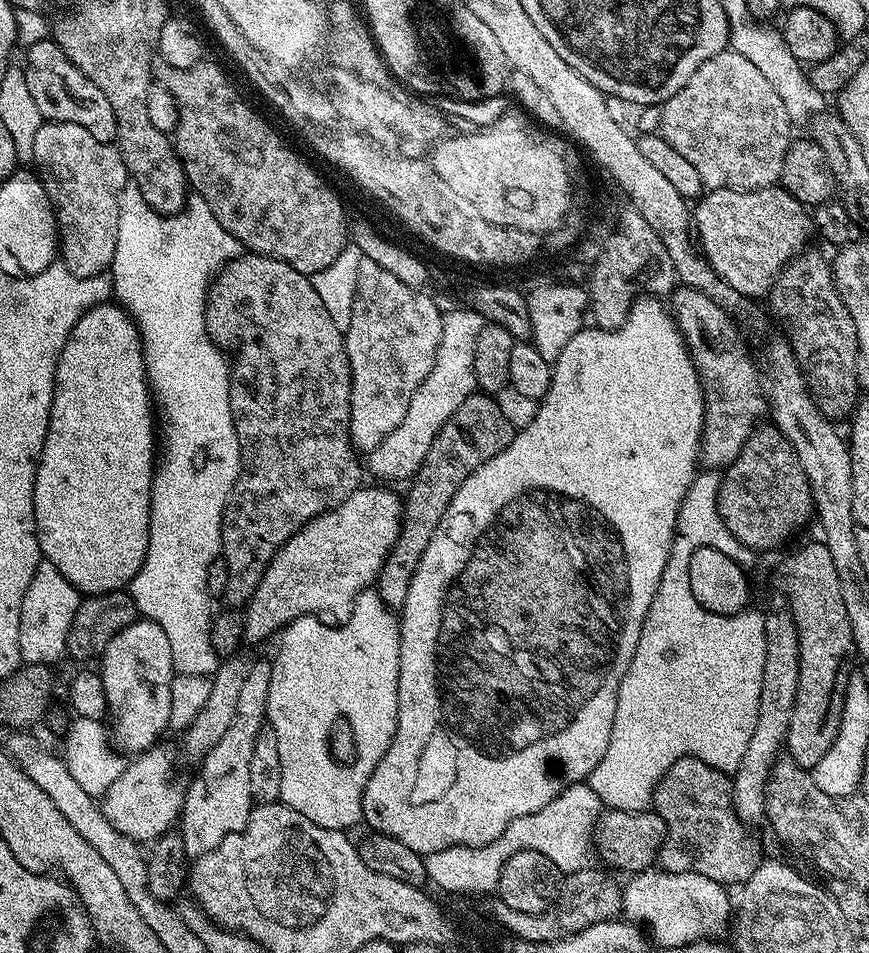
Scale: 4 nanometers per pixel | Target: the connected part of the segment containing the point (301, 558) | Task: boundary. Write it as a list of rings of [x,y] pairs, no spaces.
[[[361,486],[355,488],[349,496],[347,496],[341,504],[334,506],[328,512],[323,512],[320,516],[316,516],[313,520],[307,520],[303,526],[296,531],[287,542],[282,545],[274,554],[274,558],[266,566],[266,570],[262,574],[262,582],[258,582],[258,590],[254,590],[254,594],[244,605],[242,611],[244,614],[244,638],[250,645],[260,644],[263,640],[268,640],[277,635],[281,630],[288,627],[293,620],[302,618],[303,616],[317,616],[322,612],[329,612],[332,616],[340,616],[339,618],[346,618],[352,612],[353,606],[356,605],[356,600],[363,592],[369,591],[379,581],[380,571],[386,562],[386,558],[390,554],[390,550],[394,546],[394,542],[400,533],[400,520],[404,517],[404,502],[401,493],[391,492],[388,488],[367,488]]]

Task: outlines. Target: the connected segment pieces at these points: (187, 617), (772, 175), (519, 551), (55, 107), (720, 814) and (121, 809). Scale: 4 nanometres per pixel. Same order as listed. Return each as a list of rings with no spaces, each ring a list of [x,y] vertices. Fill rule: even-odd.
[[[129,183],[120,195],[118,210],[118,246],[110,265],[112,291],[121,308],[126,309],[140,332],[144,362],[148,369],[150,395],[158,409],[158,428],[162,433],[162,455],[152,477],[152,517],[148,523],[148,549],[140,567],[140,576],[168,576],[168,584],[131,585],[130,595],[137,613],[153,620],[170,641],[173,675],[170,694],[171,727],[189,727],[210,695],[211,677],[221,664],[214,642],[210,642],[210,626],[214,608],[208,605],[210,593],[206,574],[208,567],[221,555],[220,523],[224,506],[232,495],[232,487],[242,471],[238,434],[230,410],[230,360],[225,349],[208,336],[204,302],[208,286],[224,265],[241,255],[242,246],[214,218],[210,206],[198,195],[189,195],[184,211],[174,216],[161,216],[142,196],[138,186]],[[156,556],[168,556],[168,564],[156,564]]]
[[[725,50],[702,62],[702,66],[690,74],[686,86],[665,100],[659,112],[659,135],[698,170],[705,189],[738,188],[749,192],[752,188],[770,188],[780,184],[782,158],[793,142],[794,123],[786,114],[777,91],[742,54]]]
[[[647,298],[647,299],[648,299],[648,300],[640,300],[640,299],[637,299],[637,300],[636,300],[636,301],[635,301],[635,303],[633,303],[633,306],[632,306],[632,309],[631,309],[631,310],[629,310],[629,312],[628,312],[628,317],[627,317],[627,318],[626,318],[626,319],[625,319],[625,320],[624,320],[624,323],[623,323],[623,324],[621,324],[621,325],[620,325],[620,327],[618,327],[618,328],[597,328],[597,327],[595,327],[595,326],[584,326],[584,327],[582,327],[582,328],[581,328],[581,329],[580,329],[580,332],[578,332],[578,333],[576,333],[576,334],[574,334],[574,336],[573,336],[573,338],[571,338],[571,340],[570,340],[570,342],[568,342],[568,343],[566,343],[566,346],[565,346],[565,348],[564,348],[564,349],[563,349],[563,350],[562,350],[562,352],[561,352],[561,353],[560,353],[560,354],[559,354],[559,355],[558,355],[558,358],[557,358],[557,360],[556,360],[556,362],[555,362],[555,363],[553,363],[553,364],[552,364],[552,385],[551,385],[551,386],[550,386],[550,390],[549,390],[549,391],[548,391],[548,393],[546,393],[546,395],[544,395],[544,399],[543,399],[543,400],[541,400],[541,401],[539,401],[539,404],[538,404],[538,407],[537,407],[537,410],[536,410],[536,417],[535,417],[535,418],[534,418],[534,422],[530,422],[530,423],[529,423],[529,424],[528,424],[528,425],[526,425],[526,427],[525,427],[525,428],[521,428],[521,429],[519,429],[519,431],[517,431],[517,434],[516,434],[516,436],[515,436],[515,438],[514,438],[514,439],[512,439],[512,441],[511,441],[511,442],[510,442],[510,446],[506,446],[506,450],[502,450],[502,454],[498,454],[498,455],[497,455],[497,456],[495,456],[495,457],[494,457],[494,458],[490,458],[490,462],[486,462],[486,463],[485,463],[485,464],[483,464],[483,465],[482,465],[482,466],[478,466],[478,470],[474,470],[474,474],[470,474],[470,478],[466,478],[466,482],[462,482],[462,486],[461,486],[461,487],[460,487],[460,489],[459,489],[459,490],[458,490],[458,494],[454,494],[454,498],[453,498],[453,499],[452,499],[452,501],[451,501],[451,502],[450,502],[450,506],[449,506],[449,507],[448,507],[448,509],[447,509],[447,510],[446,510],[446,514],[445,514],[445,515],[444,515],[444,517],[443,517],[443,518],[442,518],[442,522],[441,522],[441,523],[440,523],[440,525],[439,525],[439,526],[438,526],[438,530],[434,530],[434,538],[430,538],[430,546],[426,546],[426,554],[422,554],[422,562],[418,562],[418,570],[417,570],[417,571],[416,571],[416,573],[415,573],[415,574],[414,574],[414,578],[413,578],[413,579],[412,579],[412,581],[411,581],[411,582],[410,582],[410,594],[406,594],[406,602],[405,602],[405,603],[404,603],[404,607],[403,607],[403,609],[402,609],[402,611],[401,611],[401,612],[400,612],[400,613],[399,613],[399,616],[398,616],[398,623],[399,623],[399,625],[400,625],[400,669],[399,669],[399,670],[398,670],[398,718],[397,718],[397,719],[396,719],[396,733],[395,733],[395,734],[394,734],[394,738],[393,738],[393,739],[392,739],[392,744],[391,744],[391,746],[390,746],[390,747],[388,747],[388,749],[387,749],[387,750],[386,750],[386,754],[385,754],[385,755],[384,755],[384,757],[383,757],[383,758],[382,758],[382,762],[378,762],[378,766],[374,766],[374,774],[370,774],[370,782],[366,782],[366,790],[365,790],[365,791],[364,791],[364,797],[363,797],[363,798],[362,798],[362,810],[363,810],[363,811],[364,811],[364,814],[363,814],[363,817],[362,817],[362,820],[363,820],[363,823],[364,823],[364,824],[365,824],[365,825],[366,825],[366,824],[367,824],[367,823],[368,823],[368,824],[369,824],[369,826],[370,826],[370,827],[369,827],[369,829],[371,829],[371,831],[372,831],[372,832],[380,832],[380,833],[381,833],[381,834],[382,834],[382,835],[383,835],[383,836],[389,836],[389,837],[390,837],[390,838],[398,838],[398,842],[402,842],[402,846],[410,846],[410,850],[414,850],[414,851],[415,851],[415,852],[419,852],[419,853],[421,853],[421,854],[423,854],[423,855],[424,855],[424,856],[429,856],[429,855],[430,855],[430,854],[434,854],[434,853],[435,853],[435,852],[437,852],[437,851],[438,851],[438,850],[446,850],[446,849],[447,849],[447,848],[449,848],[449,847],[450,847],[450,846],[474,846],[474,847],[475,847],[475,848],[477,848],[477,847],[478,847],[478,846],[482,846],[482,845],[483,845],[483,844],[489,844],[489,843],[490,843],[490,842],[494,842],[494,838],[502,838],[502,834],[503,834],[503,833],[504,833],[504,832],[505,832],[505,830],[506,830],[506,829],[507,829],[507,828],[508,828],[508,827],[509,827],[509,826],[510,826],[510,822],[514,822],[514,818],[523,818],[523,816],[525,816],[525,814],[534,814],[534,810],[542,810],[542,806],[546,806],[546,802],[550,802],[550,801],[551,801],[551,800],[552,800],[552,799],[554,799],[554,797],[556,797],[556,795],[558,795],[558,794],[559,794],[559,793],[560,793],[560,792],[561,792],[561,791],[562,791],[562,790],[566,790],[566,789],[567,789],[567,788],[568,788],[568,787],[569,787],[569,786],[570,786],[570,785],[571,785],[571,784],[579,784],[579,783],[581,783],[581,782],[584,782],[584,781],[587,781],[587,779],[588,779],[588,777],[589,777],[589,776],[591,776],[591,775],[592,775],[592,771],[593,771],[593,770],[594,770],[594,766],[598,766],[598,762],[602,762],[602,758],[603,758],[603,757],[604,757],[604,755],[605,755],[605,754],[606,754],[606,746],[610,746],[610,734],[611,734],[611,733],[612,733],[612,731],[613,731],[613,730],[614,730],[614,714],[615,714],[615,713],[616,713],[616,703],[617,703],[617,702],[618,702],[618,686],[619,686],[619,685],[620,685],[620,683],[621,683],[621,682],[622,682],[622,678],[623,678],[623,677],[624,677],[624,675],[625,675],[625,674],[626,674],[626,670],[627,670],[627,669],[628,669],[628,667],[629,667],[629,666],[630,666],[630,658],[634,658],[634,650],[635,650],[635,649],[636,649],[636,647],[637,647],[637,646],[638,646],[638,638],[639,638],[639,637],[640,637],[640,635],[641,635],[641,634],[642,634],[642,622],[643,622],[643,621],[644,621],[644,619],[645,619],[645,618],[646,618],[646,614],[647,614],[647,613],[648,613],[648,611],[649,611],[649,610],[650,610],[650,602],[654,602],[654,594],[655,594],[655,593],[656,593],[656,591],[657,591],[657,590],[658,590],[658,586],[659,586],[659,585],[660,585],[660,583],[661,583],[661,582],[662,582],[662,570],[666,570],[666,562],[667,562],[667,561],[668,561],[668,559],[669,559],[669,558],[670,558],[670,550],[671,550],[671,549],[672,549],[672,539],[674,539],[674,537],[675,537],[675,536],[676,536],[676,519],[677,519],[677,518],[678,518],[678,510],[679,510],[679,509],[680,509],[680,507],[681,507],[681,506],[682,506],[682,498],[683,498],[683,497],[684,497],[684,495],[685,495],[685,494],[686,494],[686,490],[687,490],[687,489],[688,489],[688,487],[689,487],[689,486],[690,486],[690,482],[691,482],[691,481],[692,481],[692,480],[693,480],[693,479],[694,479],[694,477],[696,477],[696,473],[697,473],[697,471],[698,471],[698,461],[699,461],[699,459],[700,459],[700,435],[701,435],[701,434],[702,434],[702,430],[703,430],[703,429],[704,429],[704,391],[703,391],[703,390],[701,390],[701,388],[700,388],[700,379],[699,379],[699,378],[698,378],[698,374],[697,374],[697,373],[696,373],[696,371],[695,371],[695,370],[694,370],[694,362],[693,362],[693,361],[692,361],[692,356],[691,356],[691,354],[689,354],[689,352],[688,352],[688,348],[687,348],[687,347],[686,347],[686,345],[684,345],[684,340],[683,340],[683,338],[681,338],[681,337],[680,337],[680,332],[679,332],[679,330],[678,330],[678,329],[677,329],[677,328],[676,328],[676,321],[675,321],[675,320],[673,320],[673,319],[672,319],[672,313],[671,313],[671,311],[669,311],[669,309],[668,309],[668,308],[667,308],[667,307],[665,307],[665,305],[664,305],[664,308],[663,308],[663,306],[662,306],[662,305],[660,305],[660,304],[663,304],[663,303],[661,303],[661,301],[660,301],[660,300],[659,300],[659,299],[656,299],[656,298]]]
[[[48,38],[48,40],[40,40],[37,44],[30,45],[28,57],[22,61],[22,67],[26,74],[26,86],[30,86],[30,94],[38,105],[38,110],[44,115],[45,121],[74,122],[78,126],[90,130],[90,134],[94,134],[94,138],[98,138],[98,142],[111,144],[115,141],[116,119],[114,110],[110,110],[110,102],[107,100],[106,94],[102,94],[102,90],[98,90],[98,86],[94,86],[94,82],[90,82],[90,78],[86,78],[86,74],[82,74],[82,70],[78,70],[78,66],[74,66],[74,62],[70,62],[70,58],[57,46],[55,39]]]
[[[684,756],[678,762],[674,762],[674,766],[670,766],[664,777],[656,783],[652,793],[652,803],[655,812],[668,827],[668,833],[658,857],[659,867],[663,871],[674,874],[697,872],[706,874],[706,878],[714,878],[714,882],[725,886],[733,886],[732,884],[740,886],[750,878],[750,874],[754,874],[754,870],[758,870],[762,862],[760,844],[748,833],[751,831],[736,816],[732,805],[732,781],[725,773],[711,768],[697,756]]]
[[[157,746],[139,753],[127,765],[125,772],[102,797],[106,818],[122,834],[137,842],[155,842],[166,832],[173,831],[184,806],[185,789],[172,780],[176,756],[168,748]]]

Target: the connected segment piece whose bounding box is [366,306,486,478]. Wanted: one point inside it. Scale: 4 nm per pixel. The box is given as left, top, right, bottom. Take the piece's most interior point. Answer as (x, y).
(452, 380)

